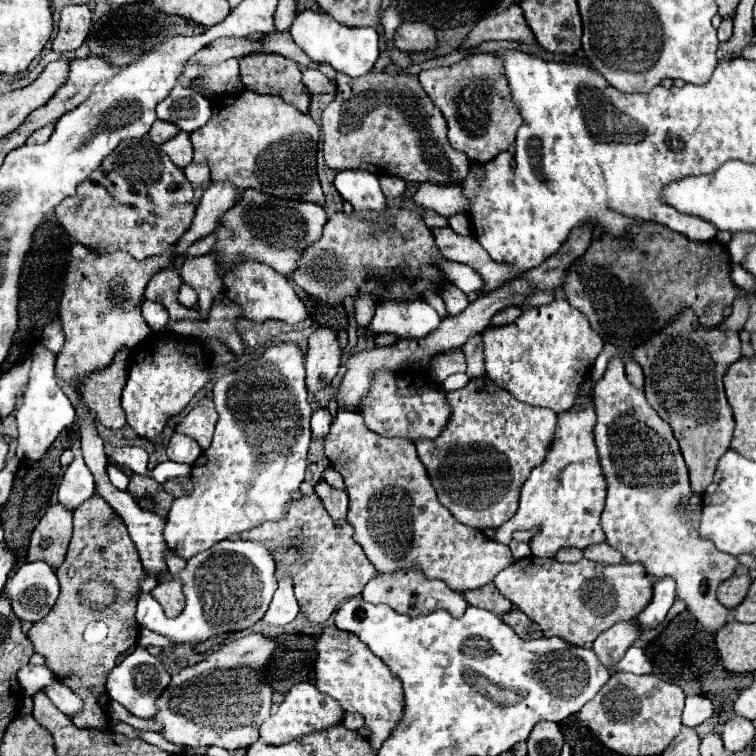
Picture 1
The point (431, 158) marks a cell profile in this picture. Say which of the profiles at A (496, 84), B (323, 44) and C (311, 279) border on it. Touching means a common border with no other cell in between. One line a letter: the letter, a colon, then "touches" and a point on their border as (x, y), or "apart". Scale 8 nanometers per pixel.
A: touches (445, 121)
B: touches (353, 76)
C: touches (441, 183)

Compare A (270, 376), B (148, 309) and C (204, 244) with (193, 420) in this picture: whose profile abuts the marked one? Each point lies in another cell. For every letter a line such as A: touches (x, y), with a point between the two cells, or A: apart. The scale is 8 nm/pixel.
A: touches (215, 424)
B: apart
C: apart

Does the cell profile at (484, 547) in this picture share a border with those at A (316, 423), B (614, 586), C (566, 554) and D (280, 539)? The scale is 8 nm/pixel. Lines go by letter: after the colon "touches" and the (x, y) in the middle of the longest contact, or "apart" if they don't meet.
A: touches (328, 431)
B: touches (502, 570)
C: apart
D: touches (361, 547)

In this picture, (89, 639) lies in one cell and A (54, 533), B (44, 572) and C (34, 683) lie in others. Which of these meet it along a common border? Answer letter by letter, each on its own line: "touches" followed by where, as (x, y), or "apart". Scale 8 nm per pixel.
A: touches (68, 543)
B: touches (55, 602)
C: touches (52, 671)

